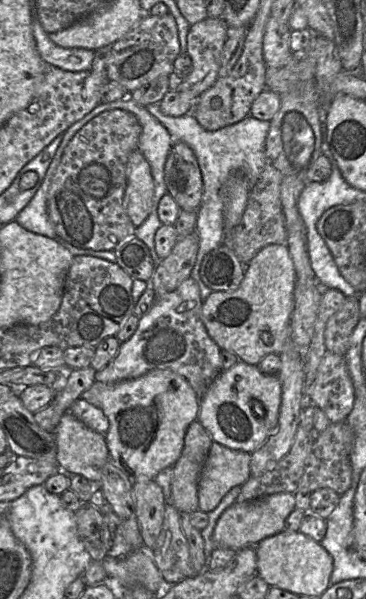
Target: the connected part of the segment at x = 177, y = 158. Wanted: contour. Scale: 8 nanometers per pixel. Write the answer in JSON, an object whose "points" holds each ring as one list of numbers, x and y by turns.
{"points":[[174,143,165,163,164,179,167,193,181,210,198,210,203,196,203,180,197,158,186,143]]}

